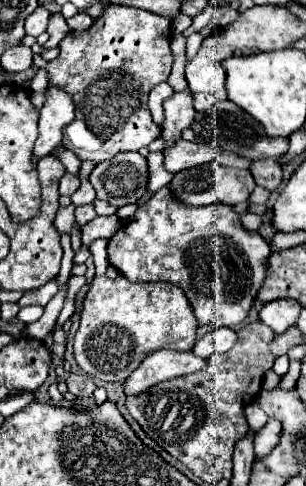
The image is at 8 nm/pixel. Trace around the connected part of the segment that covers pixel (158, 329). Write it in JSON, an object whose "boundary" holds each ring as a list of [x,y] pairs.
{"boundary":[[[97,239],[89,247],[95,265],[95,278],[90,291],[84,299],[84,309],[80,313],[80,327],[74,337],[74,359],[82,371],[100,379],[100,381],[126,381],[128,375],[158,349],[174,349],[174,351],[192,351],[196,343],[198,321],[194,319],[192,307],[182,295],[180,287],[170,283],[132,283],[128,279],[108,279],[106,266],[99,270],[98,262],[108,262],[106,247],[108,240]]]}

